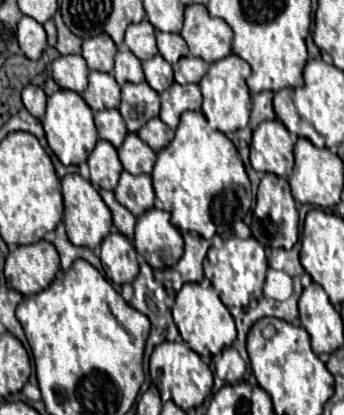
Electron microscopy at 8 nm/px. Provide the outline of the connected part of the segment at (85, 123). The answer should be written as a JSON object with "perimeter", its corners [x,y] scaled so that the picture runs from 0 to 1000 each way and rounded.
{"perimeter":[[[166,217],[137,241],[137,270],[125,280],[125,308],[137,342],[183,400],[230,400],[253,386],[282,347],[282,308],[270,294],[270,270],[247,241],[206,217]]]}

